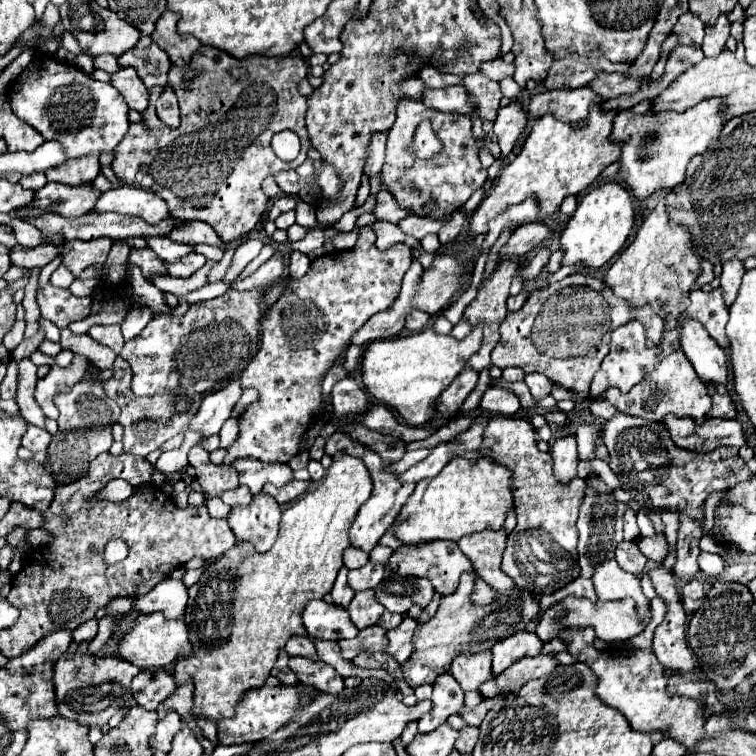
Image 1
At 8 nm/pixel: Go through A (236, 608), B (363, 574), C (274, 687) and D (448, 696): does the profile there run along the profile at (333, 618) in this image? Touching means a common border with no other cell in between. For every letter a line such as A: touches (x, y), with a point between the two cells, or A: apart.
A: touches (302, 613)
B: apart
C: apart
D: apart

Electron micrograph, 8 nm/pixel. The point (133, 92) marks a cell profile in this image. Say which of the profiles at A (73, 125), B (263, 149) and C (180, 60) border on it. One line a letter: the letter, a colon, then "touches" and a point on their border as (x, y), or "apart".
A: touches (119, 94)
B: touches (147, 100)
C: apart

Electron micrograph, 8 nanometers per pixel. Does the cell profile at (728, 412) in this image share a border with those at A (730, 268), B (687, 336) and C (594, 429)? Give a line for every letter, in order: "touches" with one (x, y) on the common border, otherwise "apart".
A: apart
B: touches (716, 384)
C: apart

